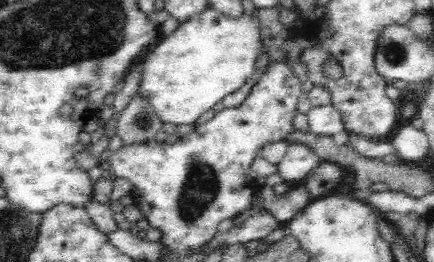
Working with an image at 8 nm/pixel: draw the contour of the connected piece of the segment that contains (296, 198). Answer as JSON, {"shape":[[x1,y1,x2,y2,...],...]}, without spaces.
{"shape":[[266,183,260,185,256,193,259,207,271,213,279,223,293,219,303,211,306,205,312,202,307,194,307,188,301,183,295,189,288,190,281,197,275,197,273,188]]}

